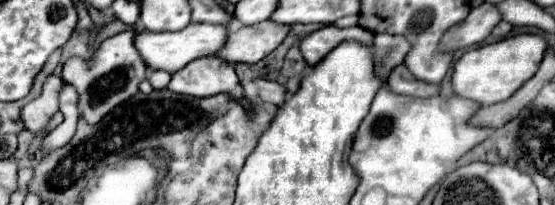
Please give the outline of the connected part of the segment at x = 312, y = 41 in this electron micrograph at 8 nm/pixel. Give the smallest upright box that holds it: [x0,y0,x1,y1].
[300,26,374,68]

